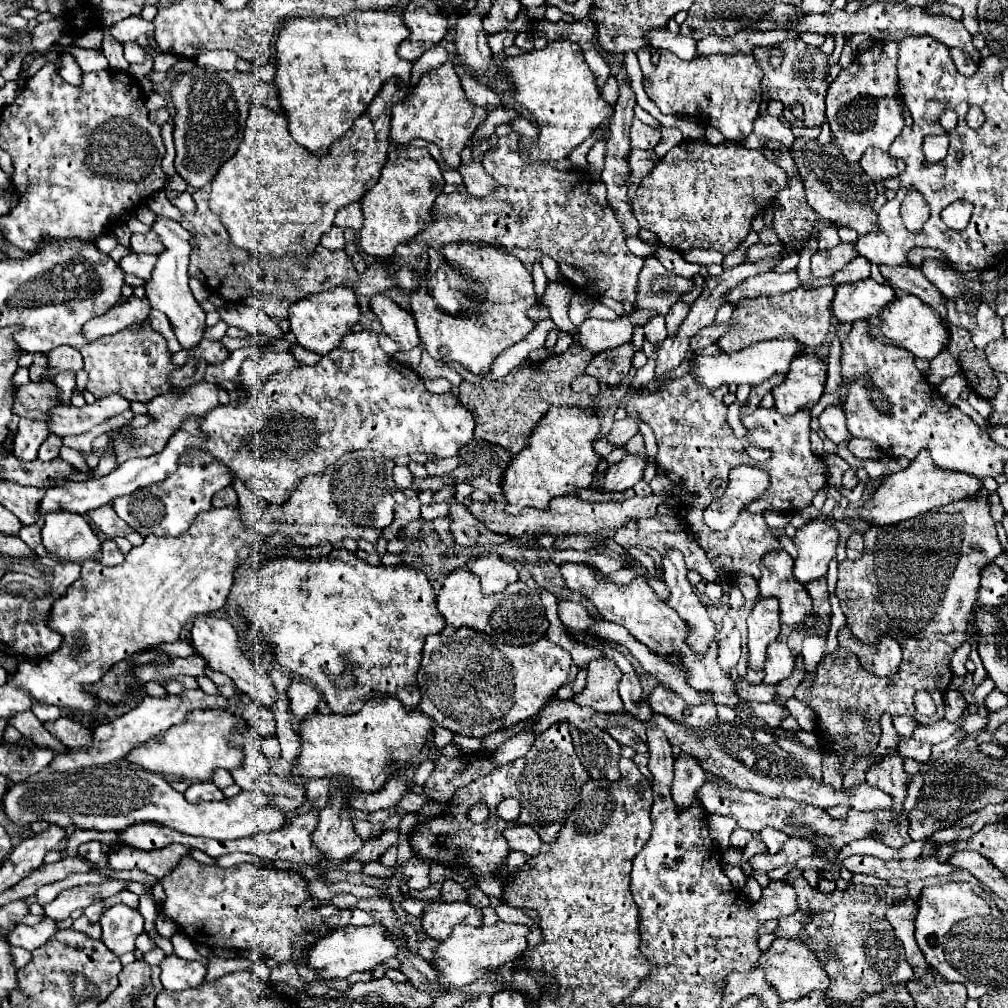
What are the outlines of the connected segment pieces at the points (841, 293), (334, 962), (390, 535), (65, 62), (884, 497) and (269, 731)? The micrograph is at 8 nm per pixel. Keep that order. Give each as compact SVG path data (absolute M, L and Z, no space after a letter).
M864 279L856 283L844 283L836 287L836 295L832 301L832 313L840 323L854 323L858 319L876 317L880 309L884 309L890 301L894 301L896 293L890 285L880 285L874 279Z
M370 925L370 927L346 927L336 929L322 941L318 941L312 951L308 953L308 965L318 969L324 979L346 979L354 971L368 971L380 965L384 959L396 957L400 951L396 939L384 935L384 927Z
M412 489L404 491L406 501L400 505L396 503L396 515L394 515L394 523L392 527L386 527L382 531L382 537L386 541L400 537L401 530L410 523L410 521L418 521L420 519L420 501L418 501L418 493Z
M60 53L60 75L71 85L80 85L82 82L82 70L78 67L74 57L70 53Z
M922 451L904 471L886 475L874 491L874 497L864 503L860 517L874 525L890 525L906 519L914 519L932 507L954 503L962 497L970 497L982 489L982 479L976 479L966 473L958 473L952 469L938 469L934 461L930 461L930 451Z
M250 703L250 705L244 709L244 719L248 721L248 725L250 725L262 739L268 739L268 737L274 737L274 735L276 735L276 721L274 721L272 709L262 707L262 705L256 705L256 703Z

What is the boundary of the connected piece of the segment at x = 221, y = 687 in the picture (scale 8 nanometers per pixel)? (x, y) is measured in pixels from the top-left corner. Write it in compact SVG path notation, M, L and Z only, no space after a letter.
M207 667L206 676L213 681L213 683L217 686L220 694L224 696L226 699L229 699L235 694L236 686L232 679L228 677L226 674L212 671L212 669Z

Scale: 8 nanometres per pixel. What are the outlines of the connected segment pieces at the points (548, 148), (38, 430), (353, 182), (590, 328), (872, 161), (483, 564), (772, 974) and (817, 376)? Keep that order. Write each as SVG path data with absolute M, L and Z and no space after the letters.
M560 39L548 43L542 51L530 51L516 57L508 57L502 67L508 71L510 81L514 83L518 103L534 115L534 121L540 129L536 143L526 137L520 139L522 159L566 159L574 147L584 143L592 135L592 131L614 113L612 105L606 103L600 95L596 75L584 61L578 43Z
M26 417L20 419L20 427L14 435L12 453L22 461L34 461L38 455L38 447L48 437L44 421L30 421Z
M388 81L386 87L376 95L376 99L368 105L366 113L358 117L352 129L330 149L326 157L316 157L302 145L298 145L288 131L286 115L268 111L264 105L252 105L248 115L246 137L240 143L238 151L230 161L226 161L212 179L210 189L210 209L220 215L230 241L242 249L248 249L258 255L272 257L302 257L314 251L320 243L320 237L328 233L334 225L334 215L340 207L360 201L368 191L368 185L374 187L380 177L380 169L388 157L390 149L390 119L392 105L402 101L408 95L408 89L400 91L398 81Z
M634 311L632 315L622 315L616 321L600 321L586 319L572 333L572 341L588 349L590 353L600 353L604 349L614 349L632 339L632 331L636 325L644 325L652 315L650 311Z
M866 149L866 153L860 159L860 167L874 181L882 181L882 179L888 179L888 177L898 177L904 169L902 161L898 161L896 157L890 157L882 149Z
M496 553L484 555L480 557L474 565L472 565L472 573L476 573L480 577L482 583L482 593L484 595L492 595L492 593L500 593L504 591L510 583L518 581L518 571L514 565L510 565L508 561L500 559Z
M798 937L794 939L774 939L772 947L768 951L762 953L760 967L764 967L766 971L766 981L776 987L778 995L782 1001L790 1001L790 999L800 999L806 997L810 991L826 991L830 987L830 975L822 969L818 957L814 957L814 953L810 953L808 945L802 945L802 941L798 941Z
M802 353L792 361L786 381L772 389L776 401L774 407L782 415L812 409L822 397L824 387L826 387L826 363L818 355Z

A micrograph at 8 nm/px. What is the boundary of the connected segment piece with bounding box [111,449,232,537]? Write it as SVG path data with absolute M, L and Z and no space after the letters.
M188 449L180 457L176 473L170 475L166 481L150 487L142 487L130 495L122 495L114 499L111 504L117 515L142 537L146 535L180 537L182 533L186 533L186 529L190 529L190 525L194 523L194 517L200 511L210 509L212 495L230 483L232 483L232 475L224 463L220 463L206 451Z

